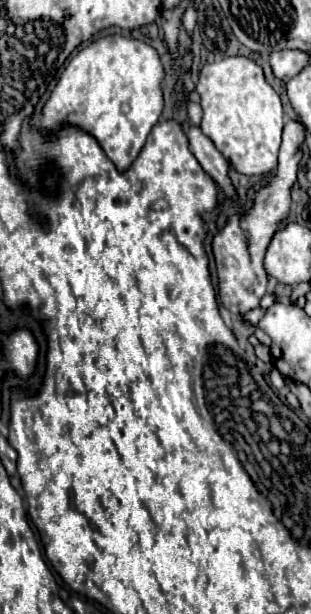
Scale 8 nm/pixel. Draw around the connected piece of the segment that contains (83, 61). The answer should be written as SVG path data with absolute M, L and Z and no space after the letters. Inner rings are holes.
M124 35L100 37L84 47L64 69L44 105L42 129L54 131L66 123L78 125L98 139L118 171L126 171L160 119L164 107L162 81L164 67L152 45Z

